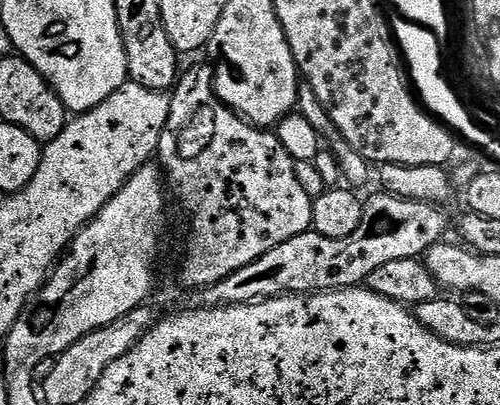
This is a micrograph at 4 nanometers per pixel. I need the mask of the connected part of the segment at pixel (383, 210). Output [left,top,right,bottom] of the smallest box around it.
[200,191,445,307]

